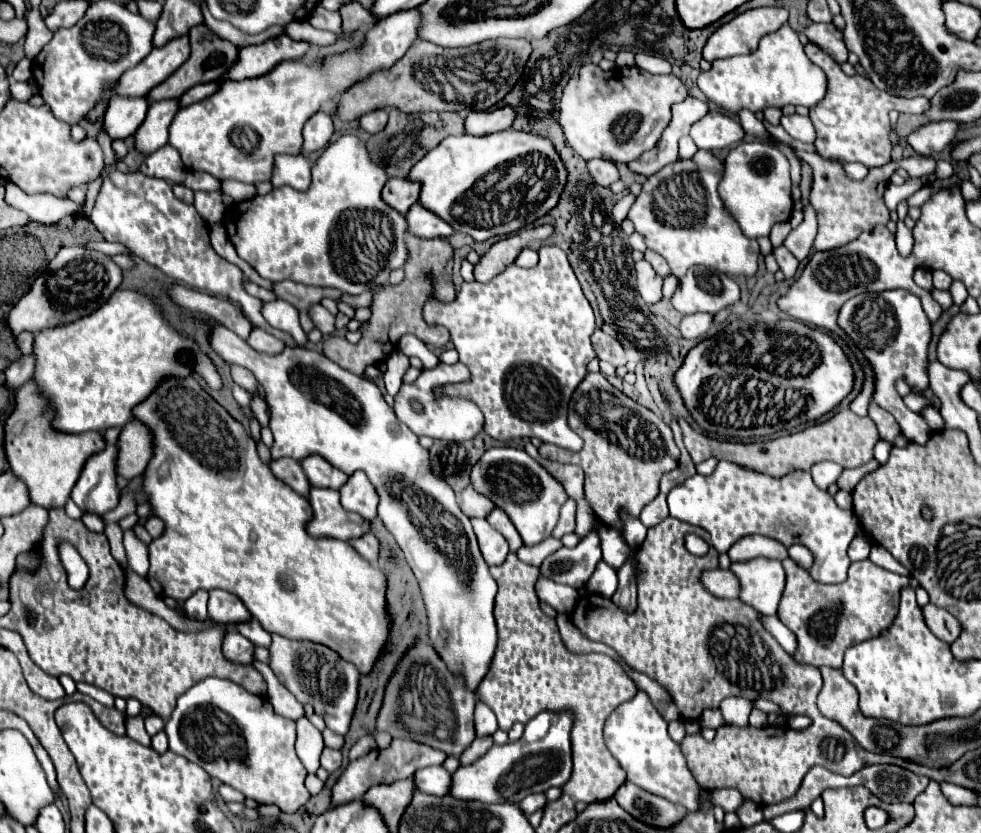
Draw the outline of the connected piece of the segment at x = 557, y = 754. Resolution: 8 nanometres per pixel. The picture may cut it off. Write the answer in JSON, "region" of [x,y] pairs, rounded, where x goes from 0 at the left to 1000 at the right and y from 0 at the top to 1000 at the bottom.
{"region":[[[552,855],[536,869],[528,891],[502,896],[485,917],[469,920],[461,929],[459,956],[469,960],[487,960],[491,965],[528,965],[544,951],[555,951],[563,944],[573,944],[583,927],[581,903],[581,855]]]}

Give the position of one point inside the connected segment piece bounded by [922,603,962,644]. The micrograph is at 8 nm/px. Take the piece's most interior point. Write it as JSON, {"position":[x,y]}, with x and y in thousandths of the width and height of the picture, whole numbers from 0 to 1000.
{"position":[960,748]}

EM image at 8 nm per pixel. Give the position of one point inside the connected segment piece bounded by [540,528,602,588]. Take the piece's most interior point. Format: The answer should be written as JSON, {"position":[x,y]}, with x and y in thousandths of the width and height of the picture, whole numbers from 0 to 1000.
{"position":[584,679]}

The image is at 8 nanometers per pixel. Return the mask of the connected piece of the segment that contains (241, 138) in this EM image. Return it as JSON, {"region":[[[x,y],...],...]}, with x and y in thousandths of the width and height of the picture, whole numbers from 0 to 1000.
{"region":[[[410,12],[406,17],[400,17],[400,19],[383,26],[381,34],[373,38],[371,53],[363,60],[353,60],[349,65],[336,65],[330,72],[320,72],[318,77],[292,72],[292,74],[283,77],[277,86],[273,86],[265,94],[255,94],[255,96],[247,96],[247,98],[230,96],[228,101],[224,101],[222,110],[208,118],[206,122],[186,130],[177,139],[177,144],[173,149],[171,170],[183,182],[188,199],[192,204],[208,204],[208,206],[214,206],[222,216],[236,214],[236,216],[255,218],[255,221],[275,216],[281,185],[304,185],[306,182],[310,146],[316,139],[320,139],[322,134],[326,134],[343,115],[347,115],[349,110],[359,106],[361,101],[377,94],[381,86],[398,82],[404,72],[408,72],[416,62],[418,53],[424,48],[426,26],[428,24],[422,12]]]}

